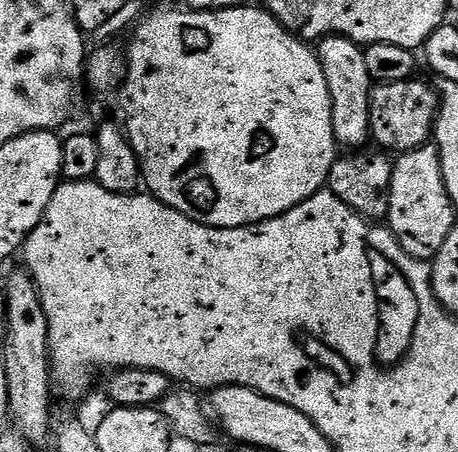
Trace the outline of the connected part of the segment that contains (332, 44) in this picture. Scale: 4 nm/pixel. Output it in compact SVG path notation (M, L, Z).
M329 35L326 39L320 39L317 43L317 54L319 56L319 64L321 69L325 73L325 85L329 85L329 97L331 98L331 108L335 114L335 141L340 148L351 147L347 149L363 149L368 146L366 143L369 143L371 139L371 122L369 121L369 101L371 100L371 89L373 86L373 81L369 77L369 69L365 65L365 50L360 44L355 43L351 39L346 39L344 35Z

